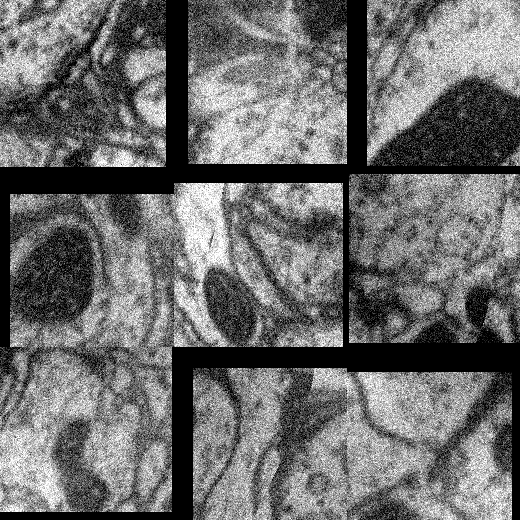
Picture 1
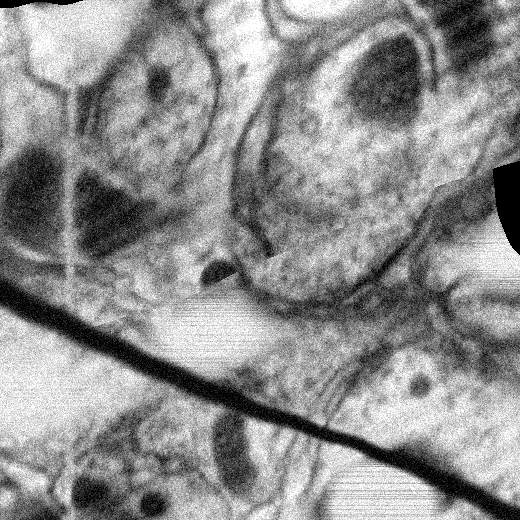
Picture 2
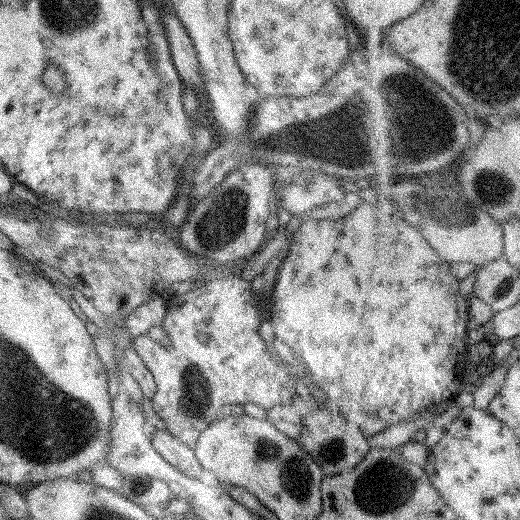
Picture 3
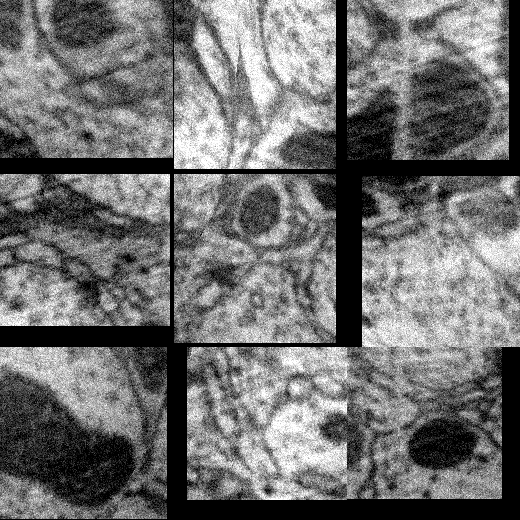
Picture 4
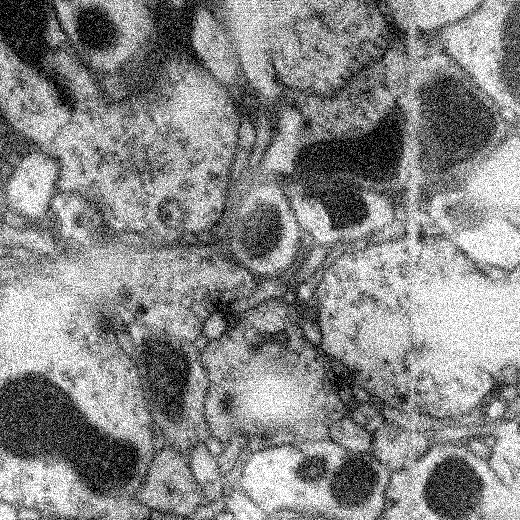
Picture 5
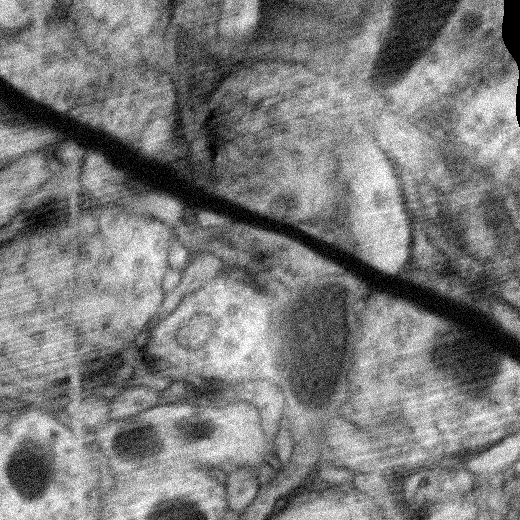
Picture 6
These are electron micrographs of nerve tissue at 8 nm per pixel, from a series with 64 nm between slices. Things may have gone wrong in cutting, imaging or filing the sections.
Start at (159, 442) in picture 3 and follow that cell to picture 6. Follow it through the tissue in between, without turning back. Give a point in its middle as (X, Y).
(240, 487)

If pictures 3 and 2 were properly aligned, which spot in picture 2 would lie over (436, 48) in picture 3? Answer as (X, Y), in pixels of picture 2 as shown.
(4, 123)

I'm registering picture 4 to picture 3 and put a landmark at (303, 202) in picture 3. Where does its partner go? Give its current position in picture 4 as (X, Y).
(330, 211)

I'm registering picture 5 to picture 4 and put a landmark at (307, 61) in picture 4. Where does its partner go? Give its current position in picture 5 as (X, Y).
(323, 66)

